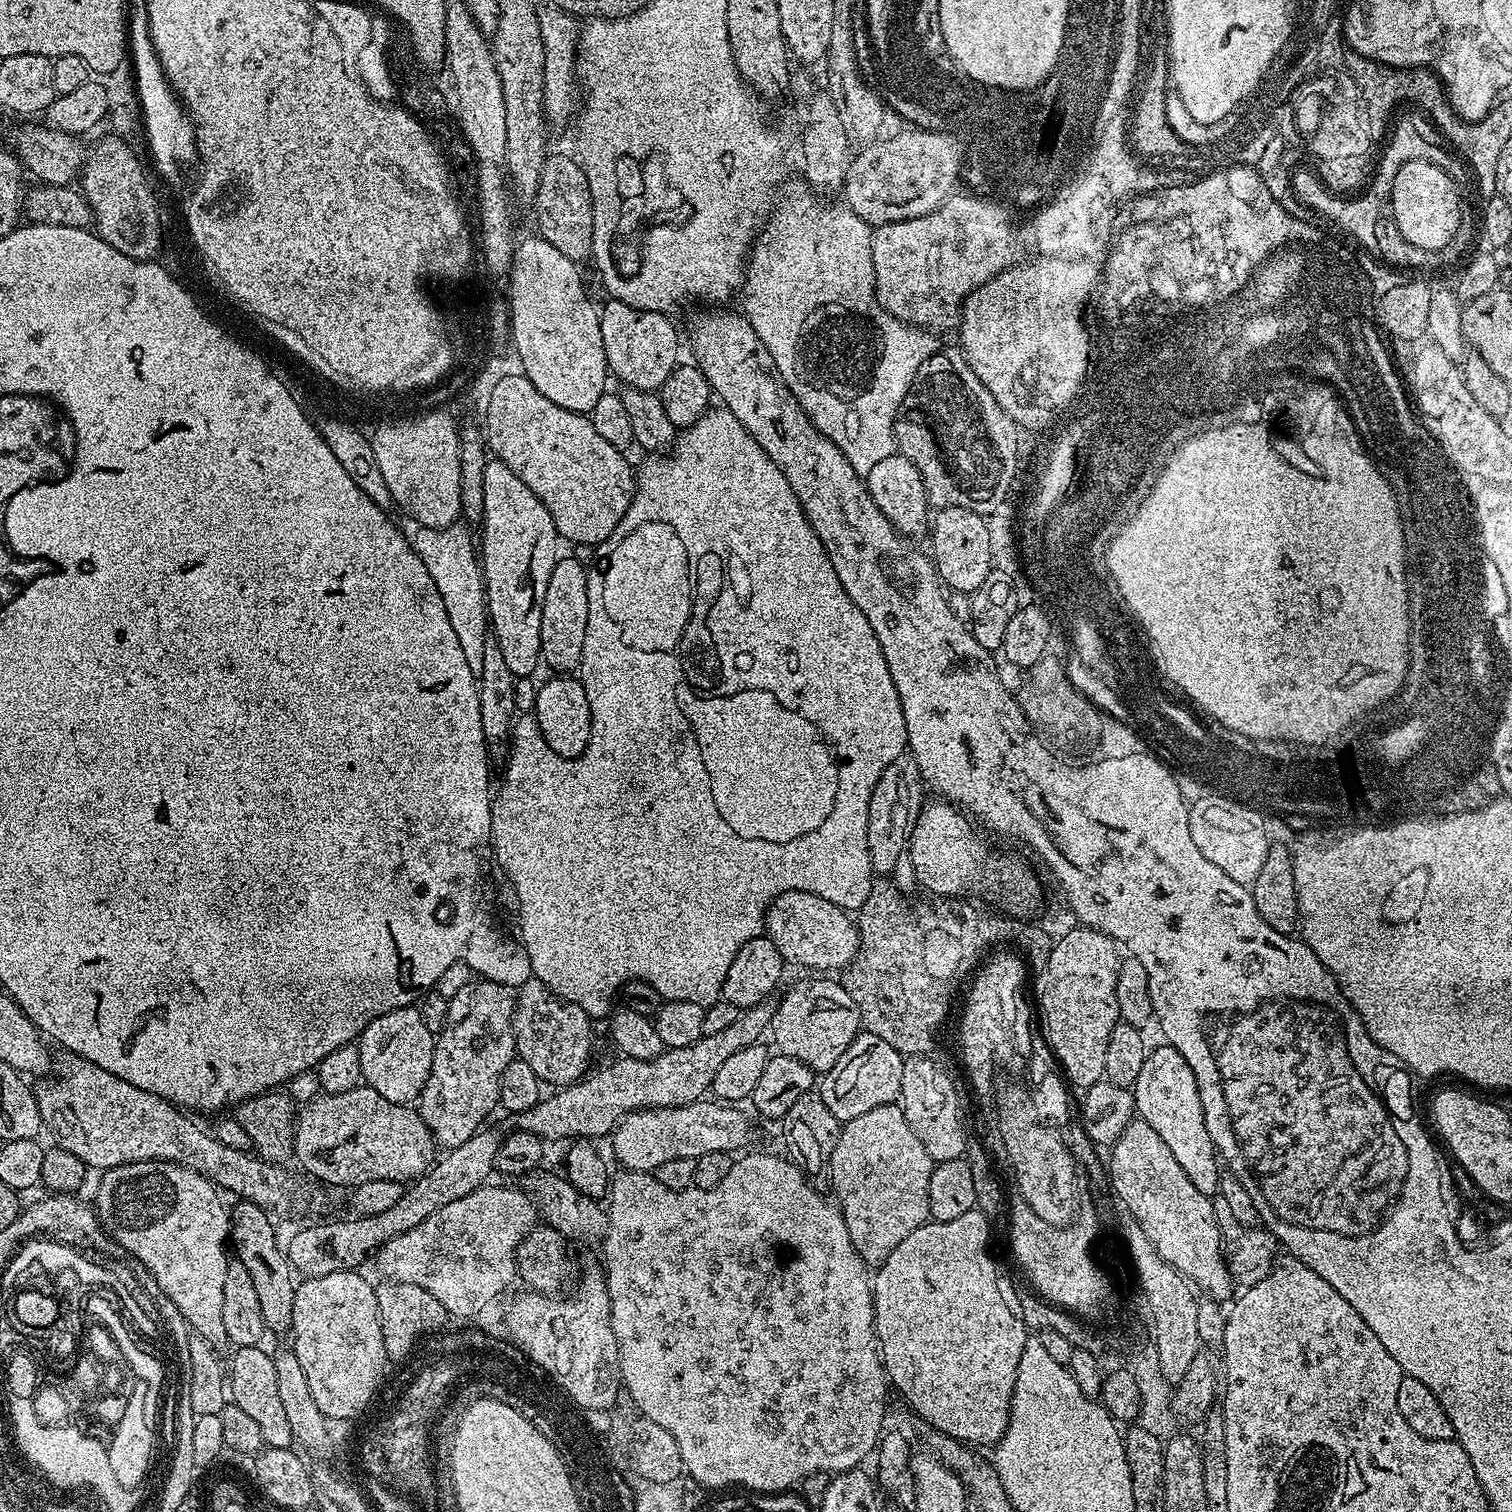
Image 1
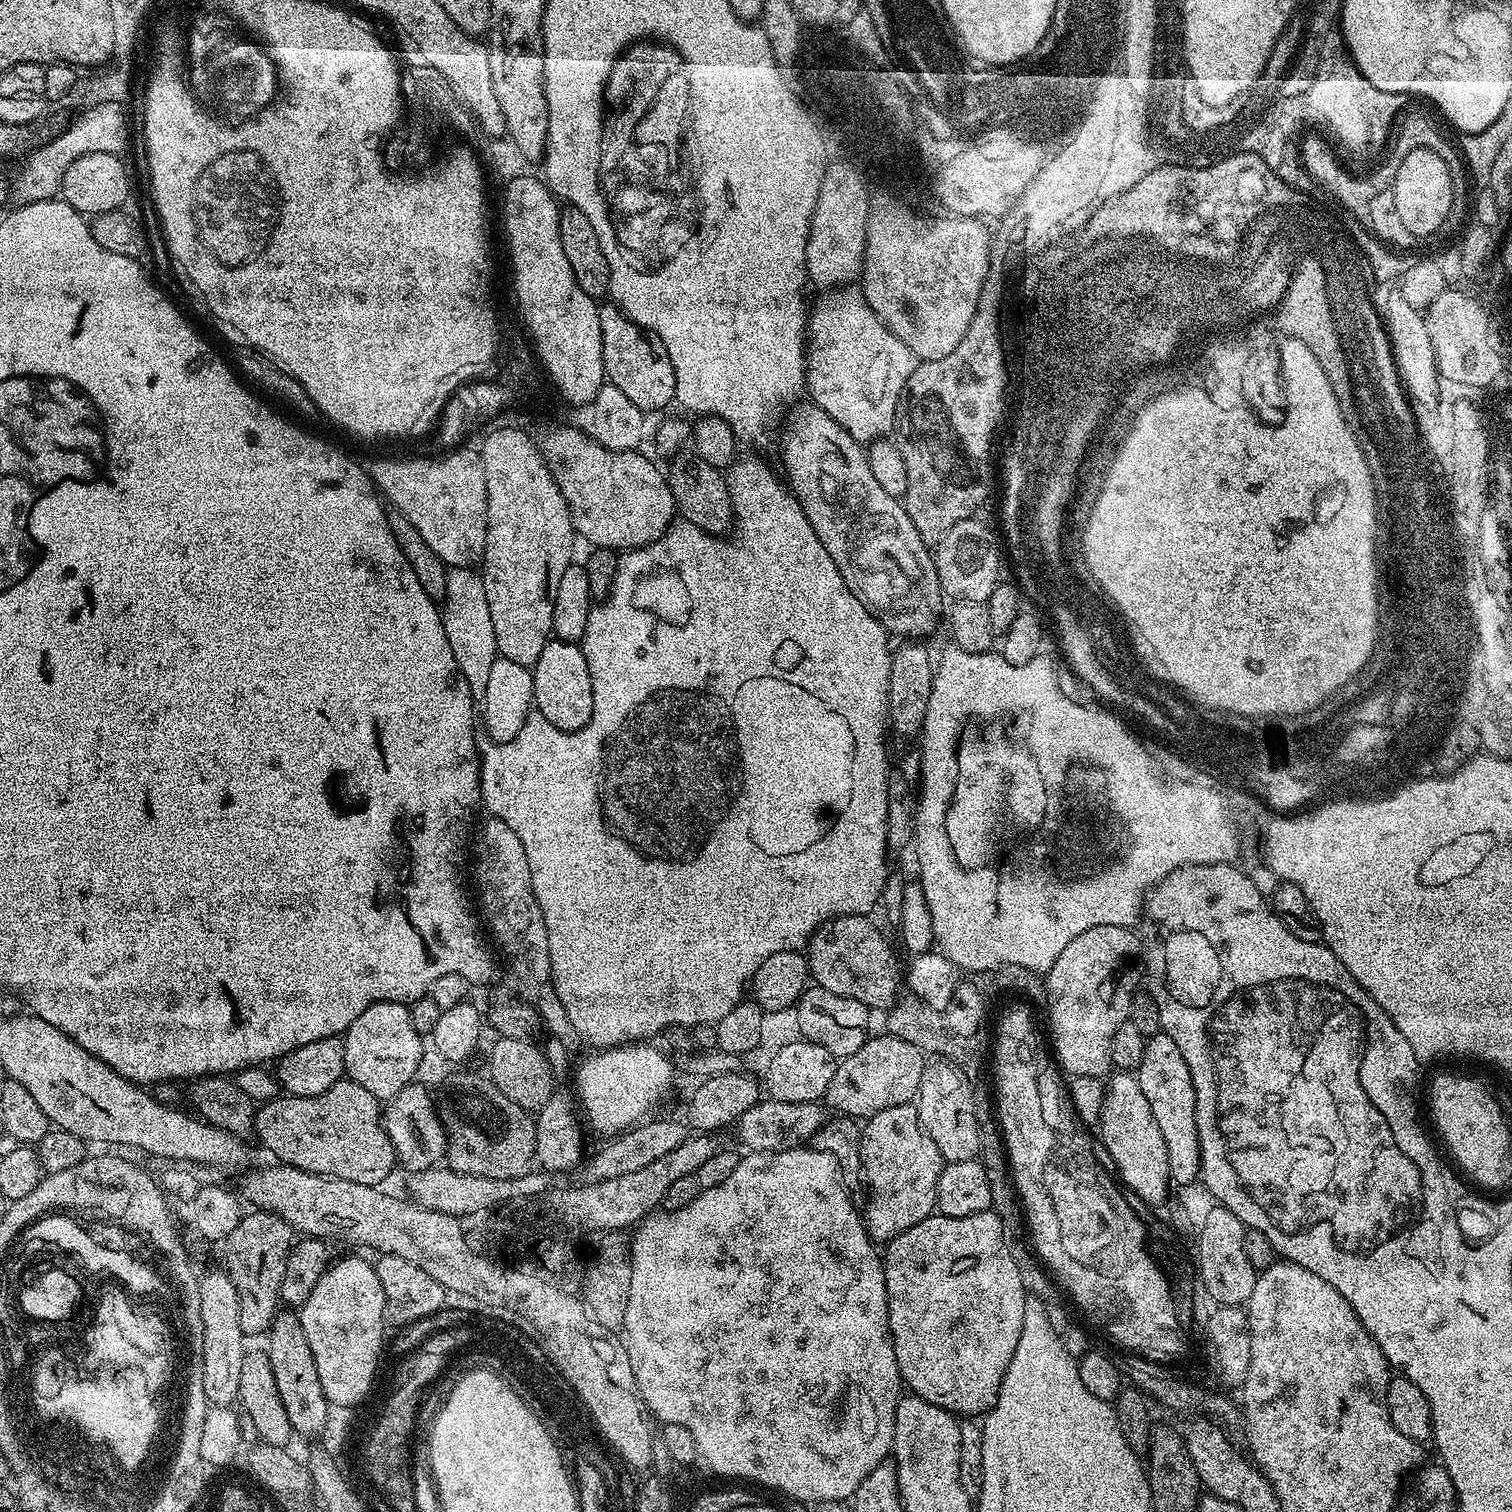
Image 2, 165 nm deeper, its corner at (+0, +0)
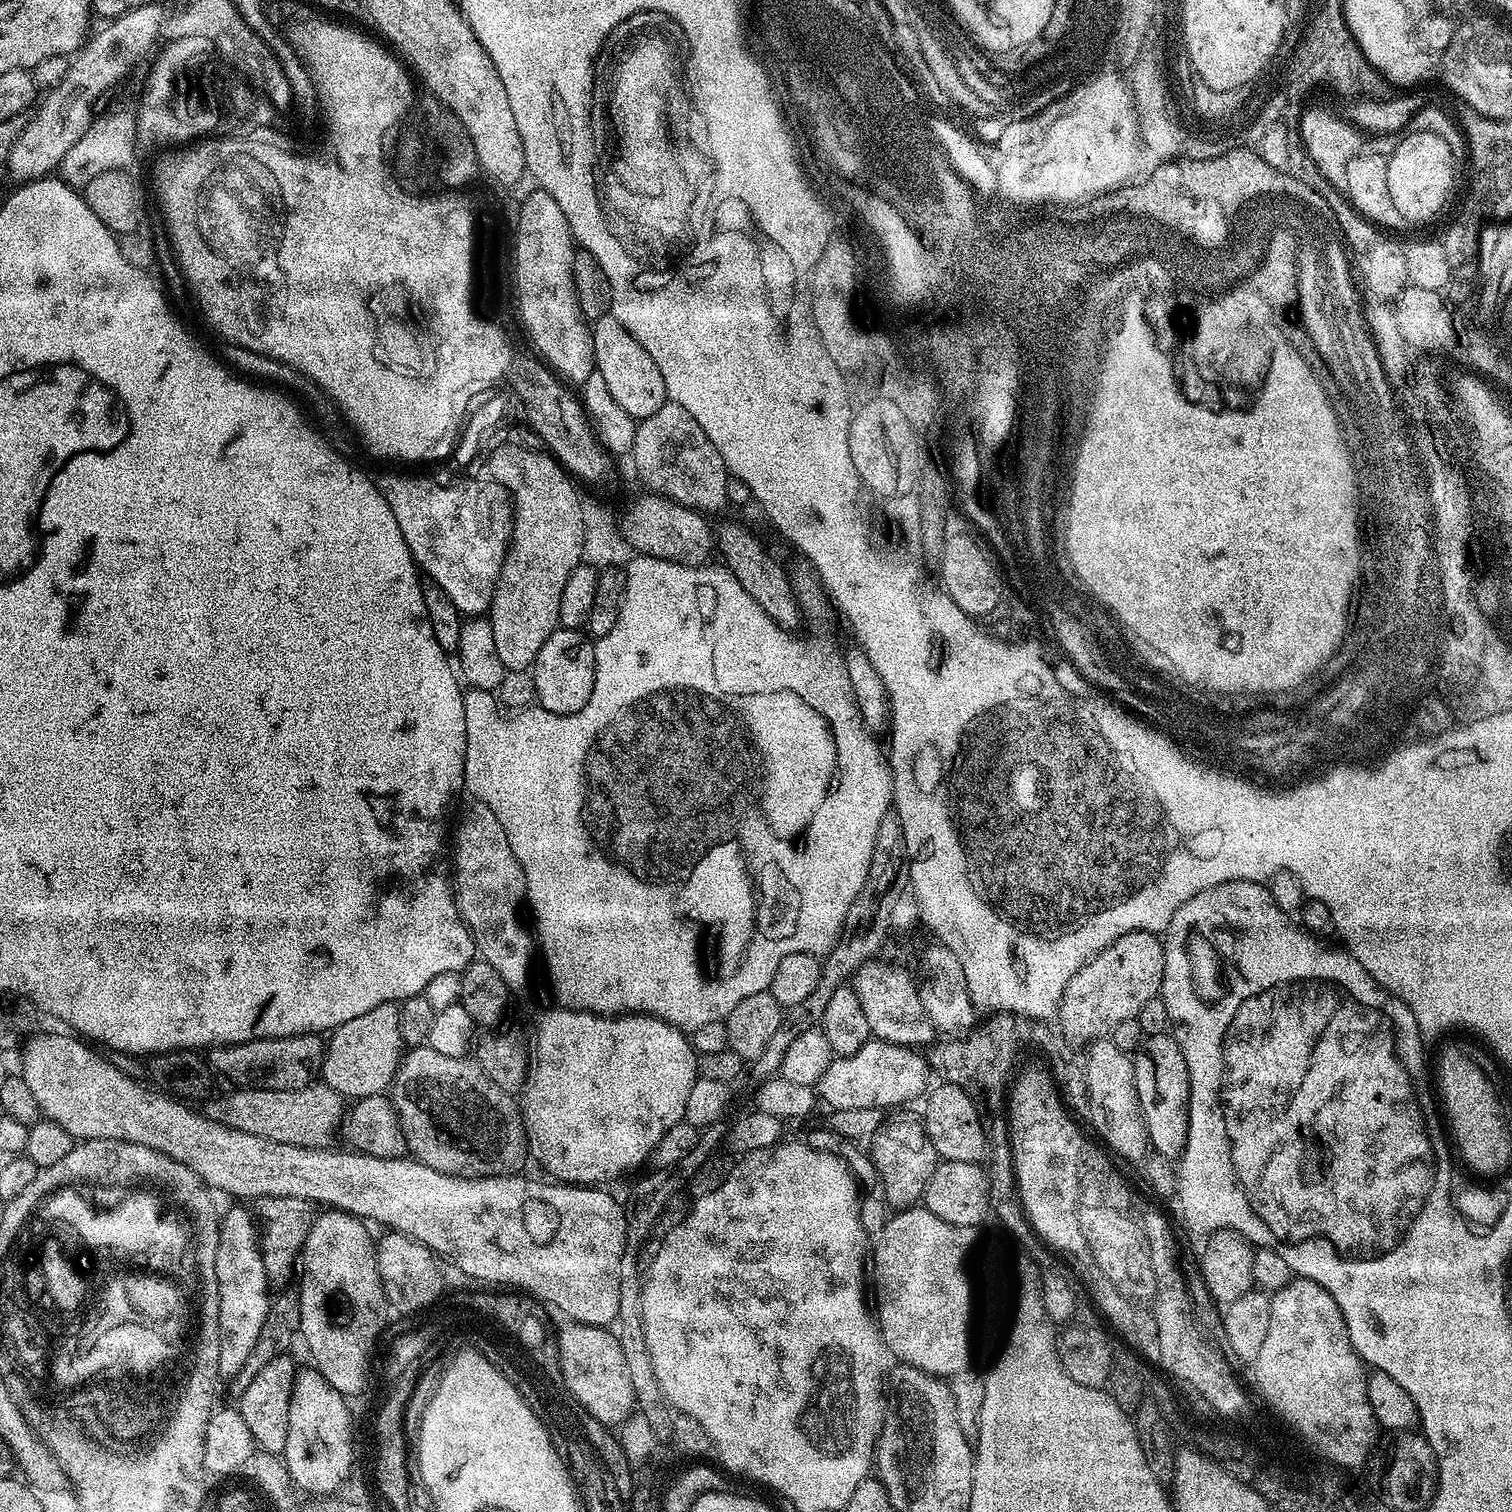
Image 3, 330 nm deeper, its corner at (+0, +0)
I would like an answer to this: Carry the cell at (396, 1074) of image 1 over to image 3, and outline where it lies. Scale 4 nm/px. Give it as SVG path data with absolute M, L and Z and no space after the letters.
M396 1004L374 1006L358 1018L350 1018L327 1037L324 1050L323 1083L345 1098L381 1095L391 1085L402 1059Z

